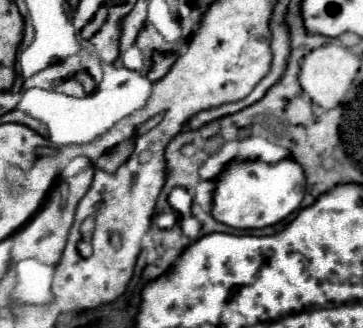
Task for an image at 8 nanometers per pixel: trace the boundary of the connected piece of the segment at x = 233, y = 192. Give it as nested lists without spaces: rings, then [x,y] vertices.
[[[285,158],[277,164],[265,164],[259,160],[245,160],[245,162],[231,162],[217,178],[217,188],[213,196],[213,218],[223,222],[231,228],[241,230],[255,230],[265,228],[281,222],[291,212],[295,212],[301,204],[305,189],[306,178],[303,168]]]

